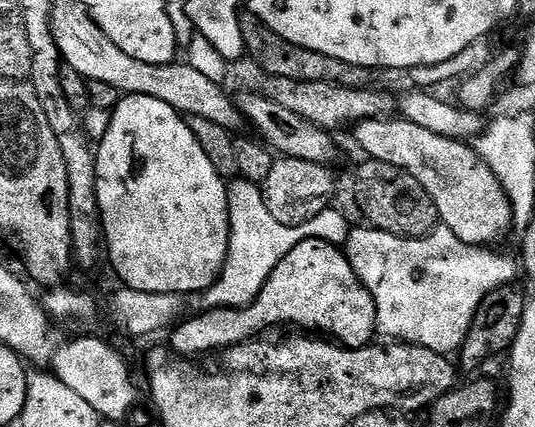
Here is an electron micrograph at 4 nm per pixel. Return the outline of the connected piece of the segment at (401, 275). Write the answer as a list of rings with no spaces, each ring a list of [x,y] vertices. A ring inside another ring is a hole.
[[[240,177],[232,180],[227,187],[227,201],[229,202],[229,248],[227,249],[227,261],[223,265],[221,270],[221,276],[211,284],[208,291],[204,292],[203,299],[205,299],[204,306],[206,308],[211,307],[246,307],[251,305],[251,301],[255,301],[255,297],[259,297],[259,293],[263,289],[263,285],[267,281],[267,277],[271,277],[271,273],[275,269],[275,265],[279,265],[279,261],[283,261],[283,257],[287,257],[287,253],[291,253],[291,249],[295,249],[295,245],[299,245],[310,237],[319,236],[323,241],[328,243],[335,243],[338,245],[343,245],[343,250],[345,255],[349,259],[349,264],[351,269],[355,269],[355,273],[359,277],[359,281],[364,287],[371,293],[371,297],[375,301],[377,306],[377,329],[378,332],[383,336],[388,337],[393,341],[400,341],[402,343],[416,343],[418,347],[426,347],[432,351],[439,352],[440,355],[448,356],[450,353],[460,352],[461,347],[465,344],[465,338],[469,330],[473,328],[473,318],[476,315],[476,311],[483,301],[488,297],[493,291],[497,291],[503,287],[508,287],[514,282],[512,280],[519,275],[519,263],[516,258],[513,259],[509,255],[500,255],[497,251],[489,251],[488,246],[483,247],[472,247],[467,245],[463,241],[459,241],[459,237],[455,237],[455,233],[451,233],[443,226],[438,226],[436,229],[430,233],[430,235],[425,235],[422,239],[399,239],[396,237],[390,237],[385,231],[378,231],[375,227],[370,227],[368,225],[360,225],[349,235],[349,223],[340,215],[336,209],[330,209],[324,211],[319,218],[313,219],[311,222],[305,224],[304,227],[292,227],[291,225],[279,225],[279,221],[275,221],[275,217],[271,217],[271,212],[268,211],[267,205],[265,204],[265,198],[261,192],[260,186],[258,184],[247,181]]]

